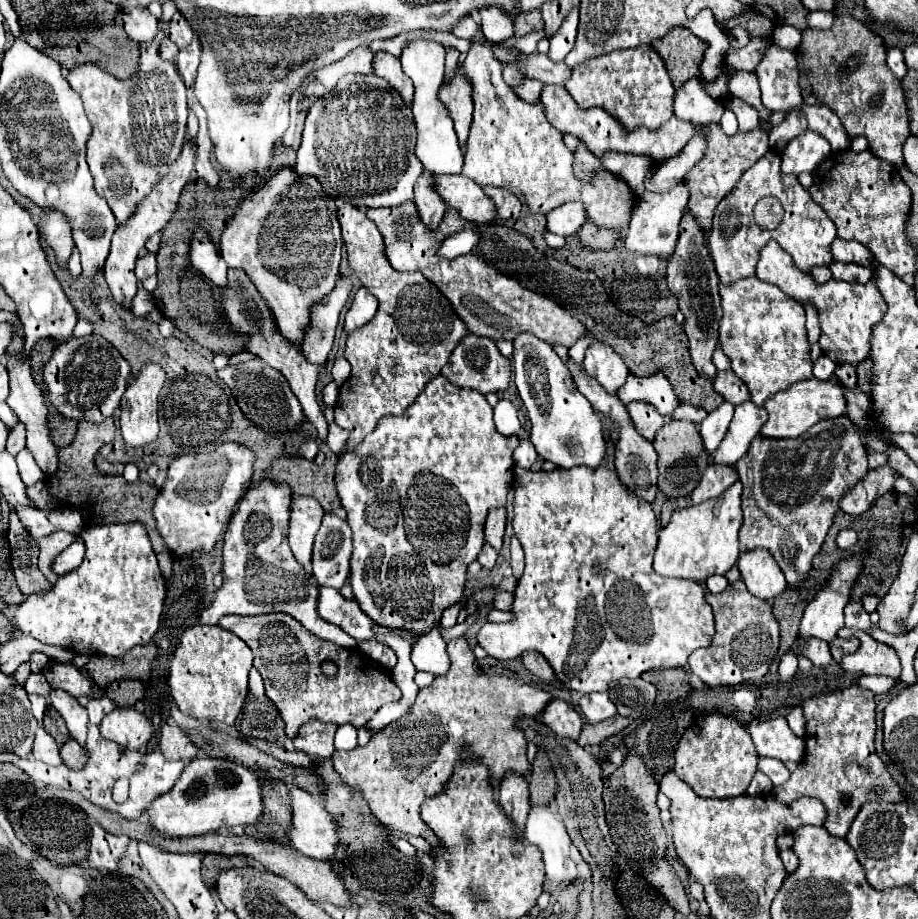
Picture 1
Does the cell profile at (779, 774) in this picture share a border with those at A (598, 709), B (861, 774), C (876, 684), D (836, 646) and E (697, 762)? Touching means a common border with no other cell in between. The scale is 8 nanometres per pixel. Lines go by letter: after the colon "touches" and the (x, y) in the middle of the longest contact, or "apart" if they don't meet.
A: apart
B: touches (784, 782)
C: apart
D: apart
E: touches (756, 762)

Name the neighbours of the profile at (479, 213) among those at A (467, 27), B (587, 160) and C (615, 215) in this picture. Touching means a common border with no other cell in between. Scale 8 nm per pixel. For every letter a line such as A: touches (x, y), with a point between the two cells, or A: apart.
A: apart
B: apart
C: touches (471, 180)

